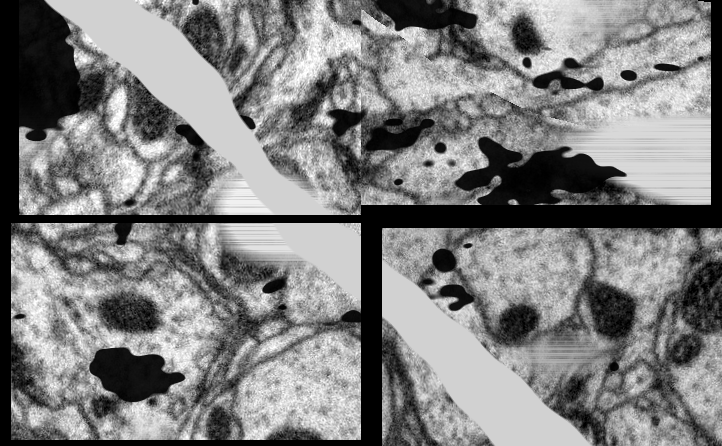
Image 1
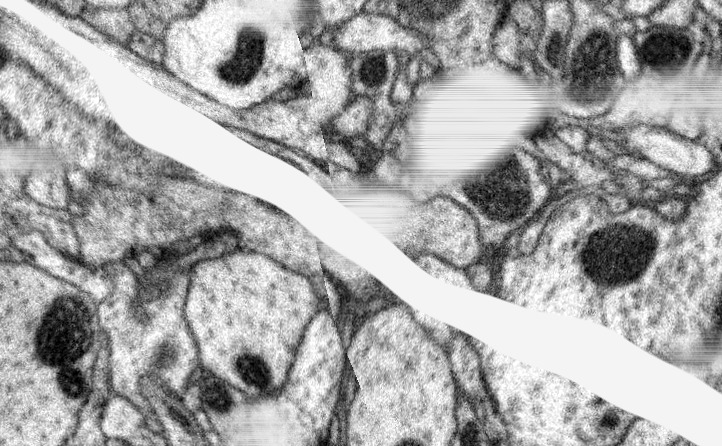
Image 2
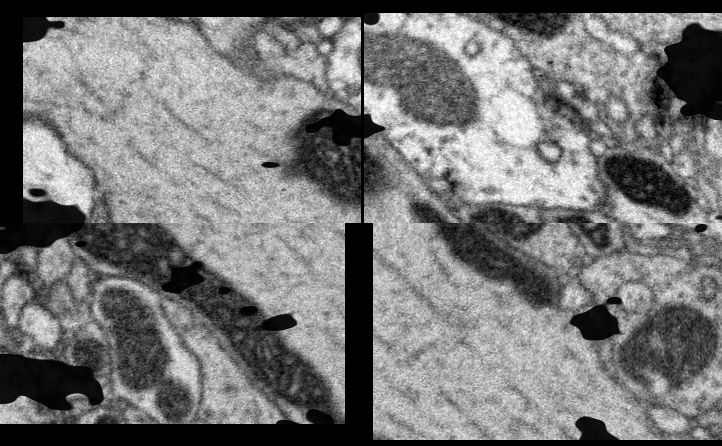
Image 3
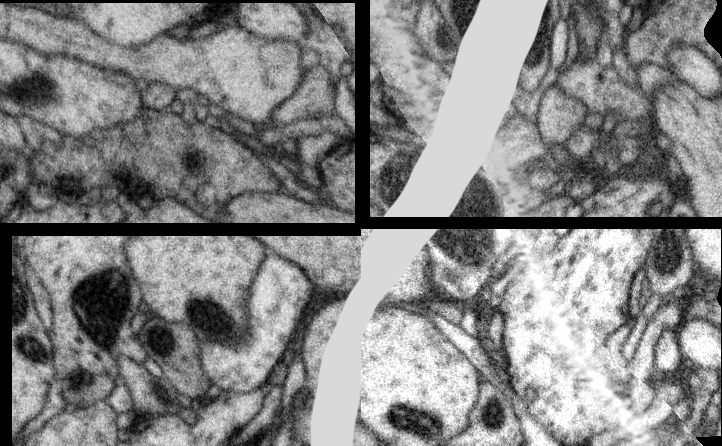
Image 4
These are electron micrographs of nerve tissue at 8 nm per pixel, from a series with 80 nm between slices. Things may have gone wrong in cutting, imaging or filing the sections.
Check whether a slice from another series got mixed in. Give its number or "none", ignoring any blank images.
3

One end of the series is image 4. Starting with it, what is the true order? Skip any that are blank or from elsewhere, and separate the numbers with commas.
4, 1, 2

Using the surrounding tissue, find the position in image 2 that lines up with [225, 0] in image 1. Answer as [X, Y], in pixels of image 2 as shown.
[575, 9]

